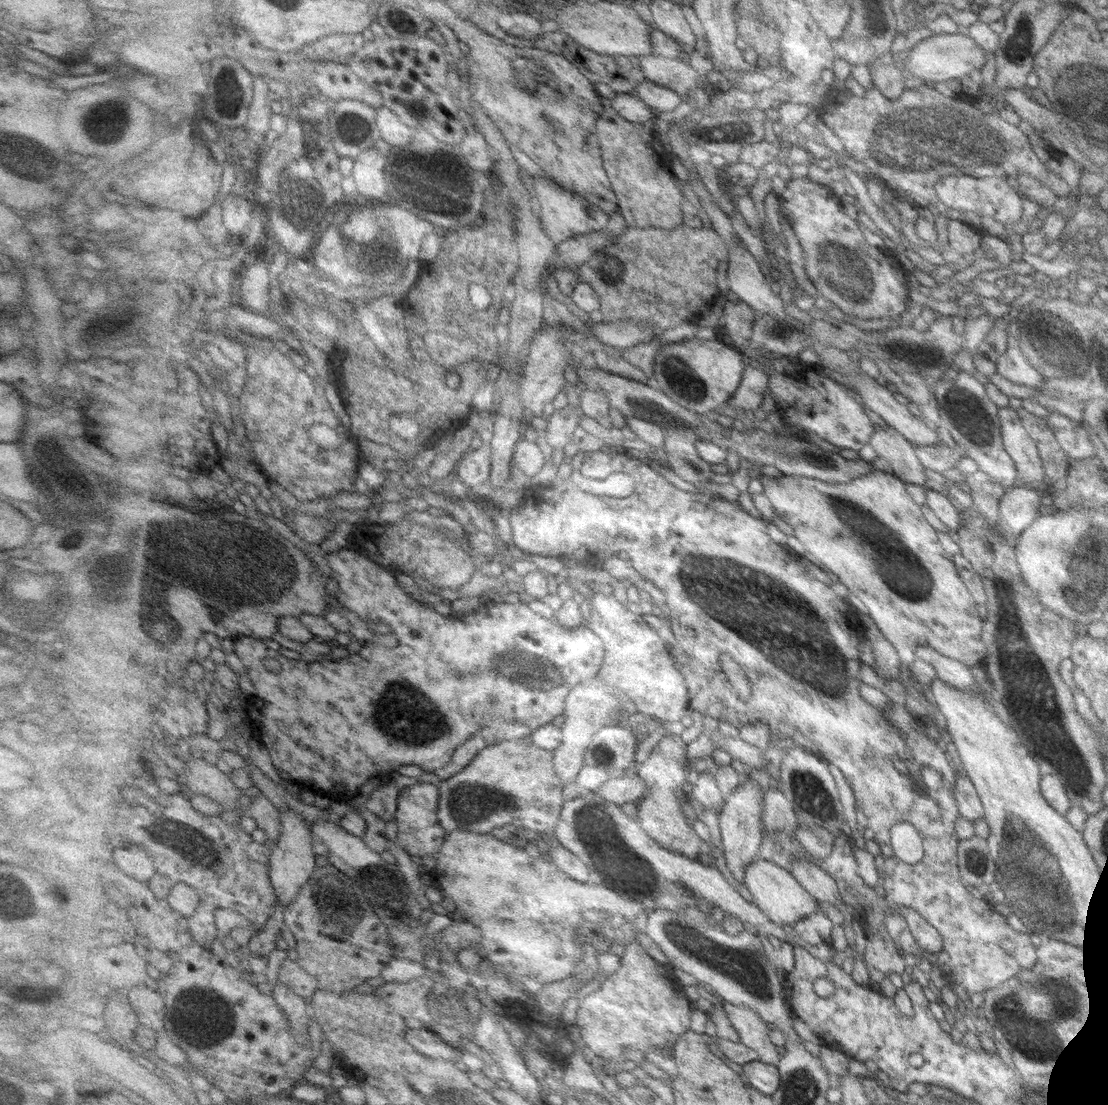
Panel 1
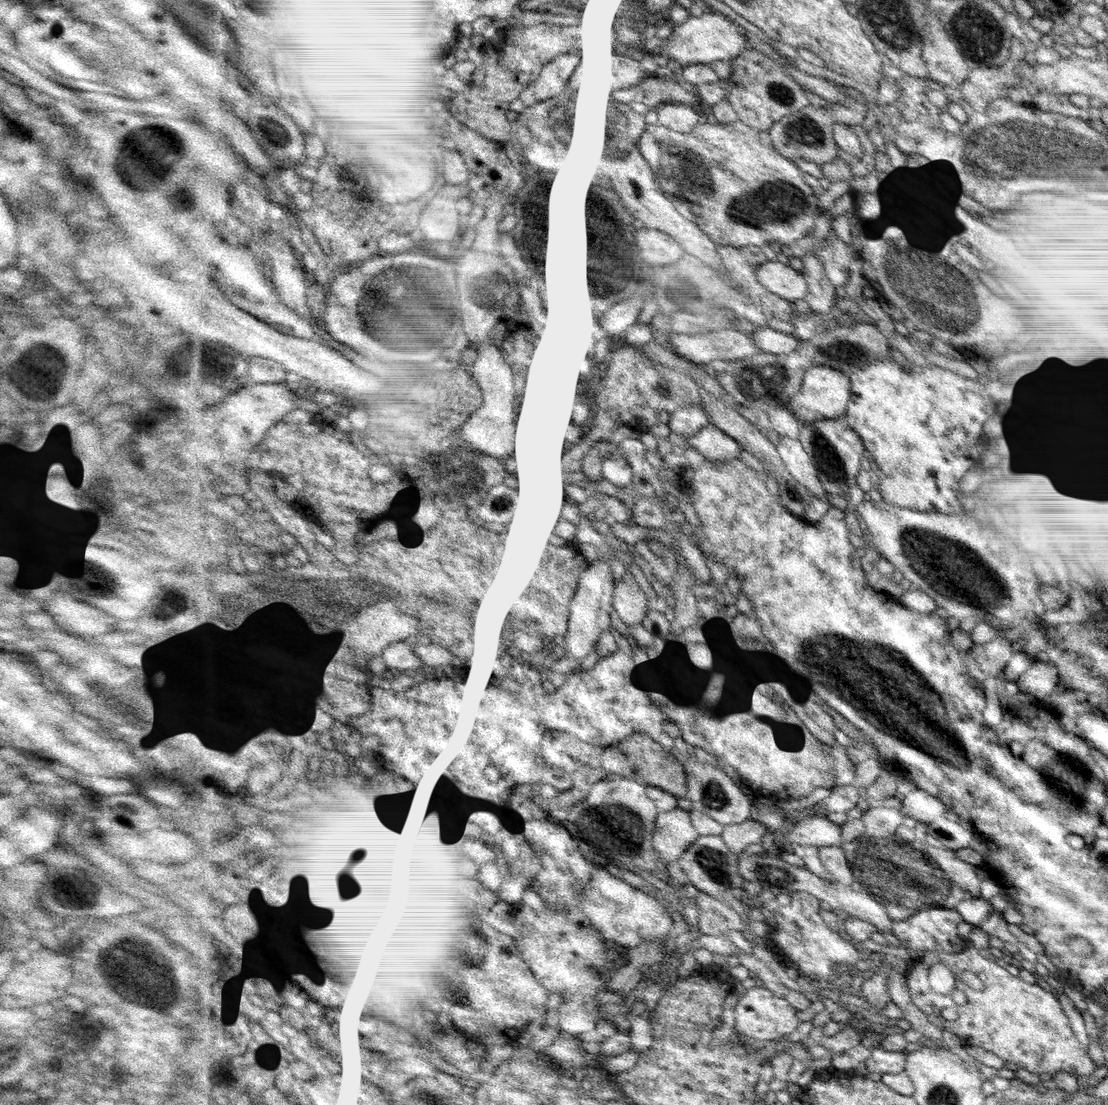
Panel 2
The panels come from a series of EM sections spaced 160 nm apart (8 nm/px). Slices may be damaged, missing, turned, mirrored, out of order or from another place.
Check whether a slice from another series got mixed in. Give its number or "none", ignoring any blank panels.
none

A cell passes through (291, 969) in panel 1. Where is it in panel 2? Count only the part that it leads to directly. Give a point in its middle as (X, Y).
(398, 1072)

